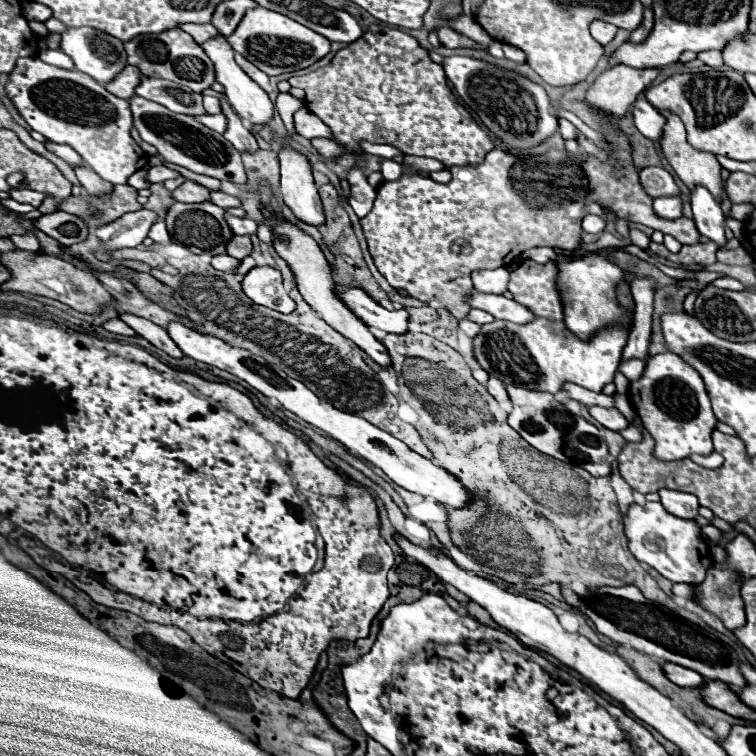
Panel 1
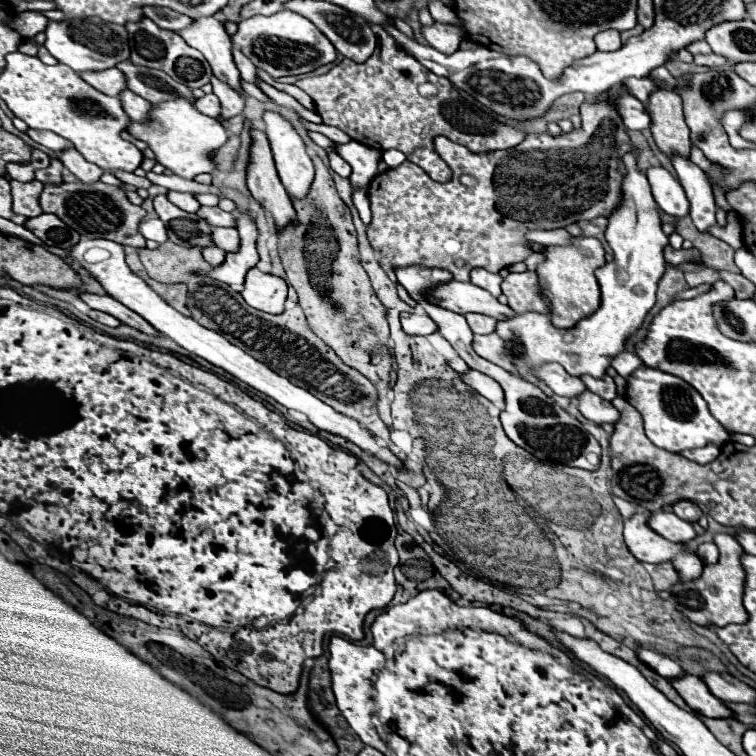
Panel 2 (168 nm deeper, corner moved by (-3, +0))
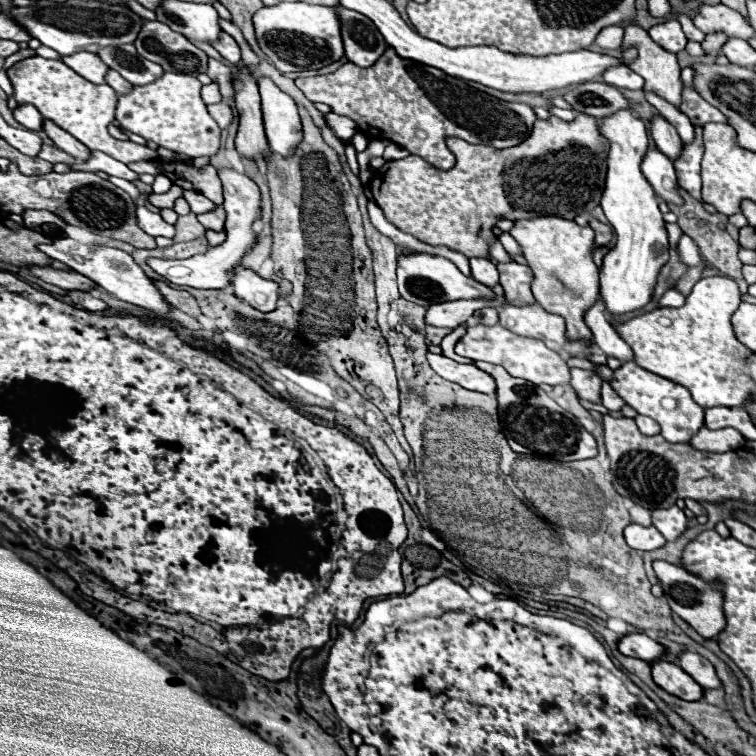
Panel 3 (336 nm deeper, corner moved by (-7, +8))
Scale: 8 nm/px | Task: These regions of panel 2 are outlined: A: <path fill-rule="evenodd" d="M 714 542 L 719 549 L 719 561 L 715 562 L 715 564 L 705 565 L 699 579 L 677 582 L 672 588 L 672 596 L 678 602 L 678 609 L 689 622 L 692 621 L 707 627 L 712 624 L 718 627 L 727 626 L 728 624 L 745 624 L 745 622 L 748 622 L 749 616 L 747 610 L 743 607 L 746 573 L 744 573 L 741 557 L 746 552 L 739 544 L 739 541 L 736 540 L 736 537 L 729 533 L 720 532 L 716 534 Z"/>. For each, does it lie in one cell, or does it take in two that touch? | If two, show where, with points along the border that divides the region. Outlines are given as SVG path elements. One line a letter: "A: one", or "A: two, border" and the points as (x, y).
A: one

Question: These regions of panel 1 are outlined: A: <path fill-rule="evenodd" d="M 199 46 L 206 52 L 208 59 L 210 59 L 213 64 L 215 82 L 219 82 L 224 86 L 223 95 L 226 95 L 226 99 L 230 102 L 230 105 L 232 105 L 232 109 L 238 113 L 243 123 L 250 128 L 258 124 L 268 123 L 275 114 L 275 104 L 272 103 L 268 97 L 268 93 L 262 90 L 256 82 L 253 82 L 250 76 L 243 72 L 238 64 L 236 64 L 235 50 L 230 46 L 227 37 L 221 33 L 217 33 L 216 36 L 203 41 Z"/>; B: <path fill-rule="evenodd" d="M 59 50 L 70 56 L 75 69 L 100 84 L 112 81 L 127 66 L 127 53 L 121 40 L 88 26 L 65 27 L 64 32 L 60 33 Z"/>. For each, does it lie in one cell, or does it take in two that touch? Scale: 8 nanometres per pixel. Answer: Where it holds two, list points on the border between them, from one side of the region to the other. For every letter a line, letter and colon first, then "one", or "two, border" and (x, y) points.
A: one
B: one

